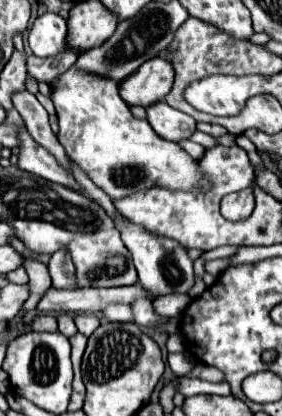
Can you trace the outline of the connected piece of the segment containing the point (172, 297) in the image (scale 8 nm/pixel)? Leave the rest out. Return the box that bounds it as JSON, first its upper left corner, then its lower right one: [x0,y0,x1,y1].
[153,294,191,317]

